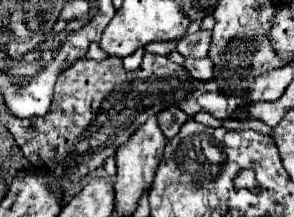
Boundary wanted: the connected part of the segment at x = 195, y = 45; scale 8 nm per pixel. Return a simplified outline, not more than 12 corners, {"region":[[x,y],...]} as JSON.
{"region":[[198,30],[176,42],[182,56],[208,54],[212,32]]}

